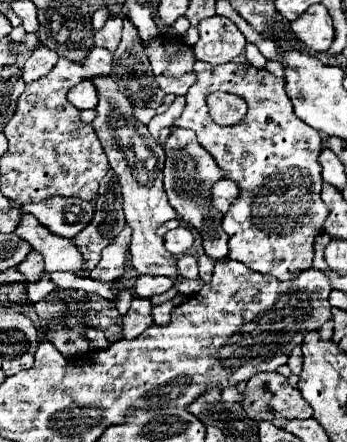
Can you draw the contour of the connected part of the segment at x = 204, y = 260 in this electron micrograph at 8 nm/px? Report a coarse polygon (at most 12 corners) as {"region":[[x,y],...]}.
{"region":[[201,255],[199,277],[207,283],[213,273],[213,261],[207,255]]}

